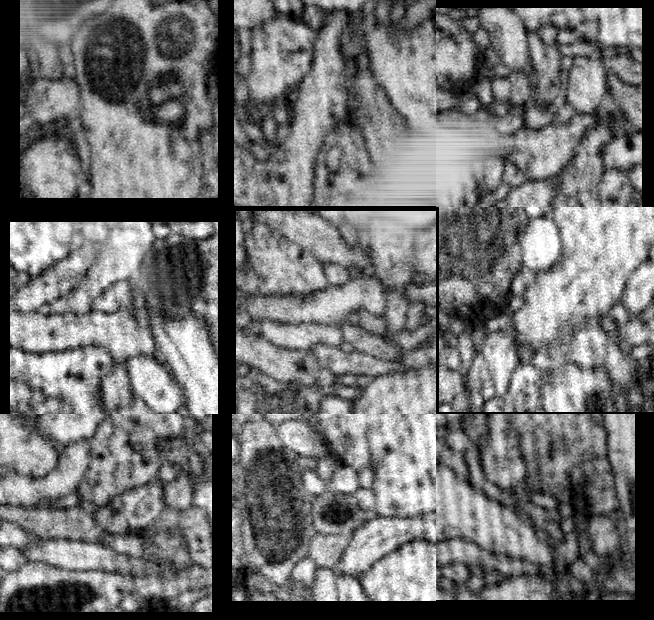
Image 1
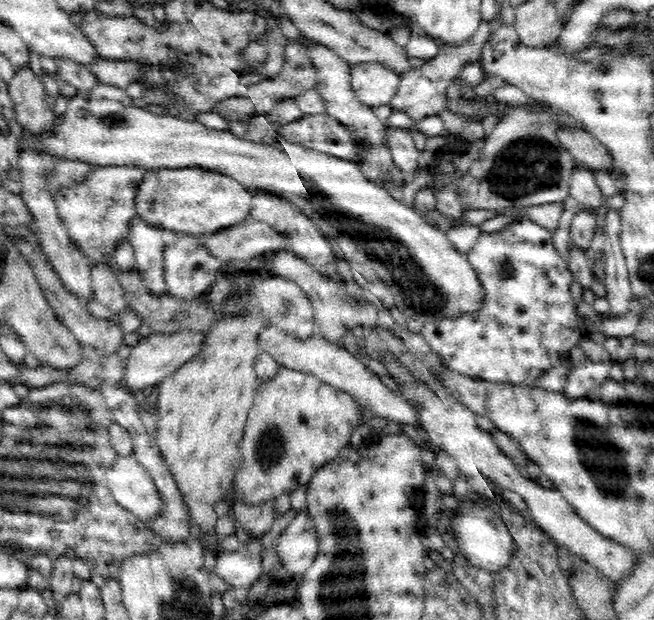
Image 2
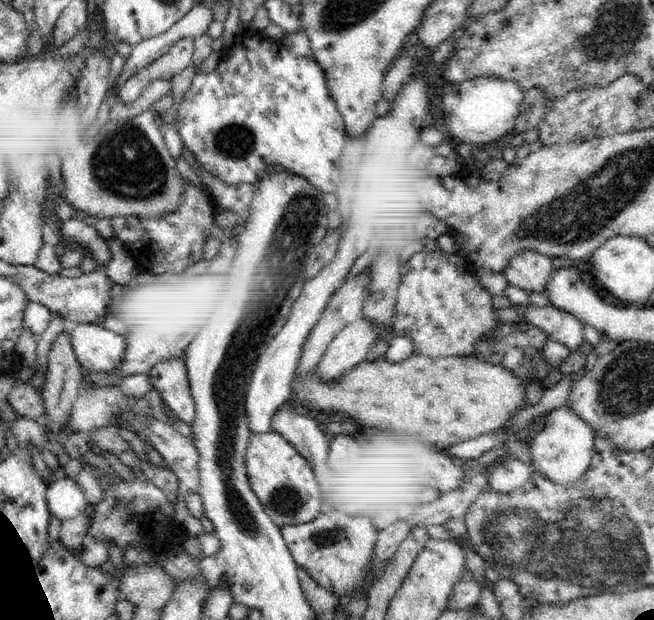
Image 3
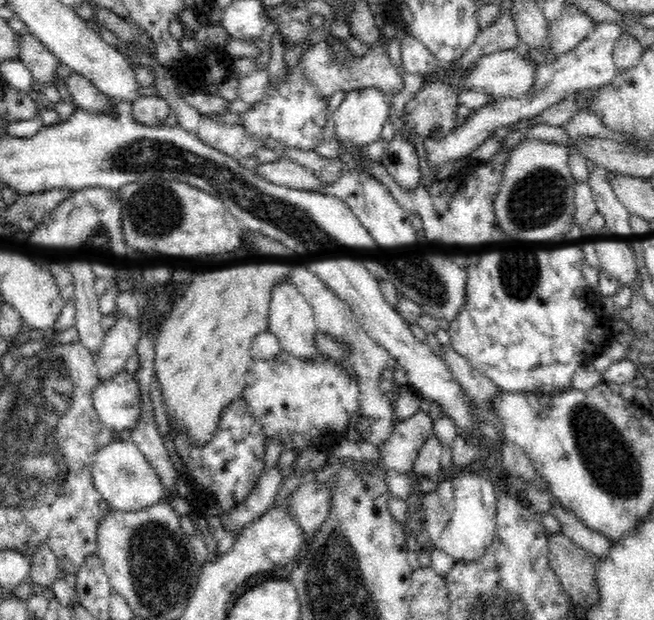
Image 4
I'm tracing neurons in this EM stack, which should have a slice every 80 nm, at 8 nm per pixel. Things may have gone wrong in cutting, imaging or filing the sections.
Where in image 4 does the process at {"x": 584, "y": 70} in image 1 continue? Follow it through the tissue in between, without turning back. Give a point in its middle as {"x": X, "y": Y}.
{"x": 360, "y": 121}

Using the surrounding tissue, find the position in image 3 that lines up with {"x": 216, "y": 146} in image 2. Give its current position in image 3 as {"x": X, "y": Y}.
{"x": 216, "y": 478}

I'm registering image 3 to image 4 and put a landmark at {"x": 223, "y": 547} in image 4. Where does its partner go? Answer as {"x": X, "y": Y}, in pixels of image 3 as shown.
{"x": 588, "y": 329}

